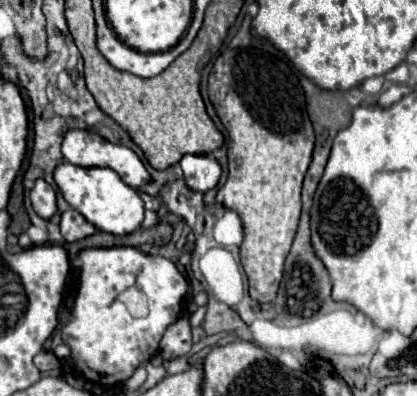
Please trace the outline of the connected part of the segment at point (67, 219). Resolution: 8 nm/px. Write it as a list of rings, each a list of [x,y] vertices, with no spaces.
[[[69,208],[61,214],[61,234],[71,244],[95,234],[95,228],[77,210]]]

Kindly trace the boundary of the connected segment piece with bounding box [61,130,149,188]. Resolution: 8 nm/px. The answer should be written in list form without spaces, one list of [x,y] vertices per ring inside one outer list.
[[[69,130],[65,140],[63,140],[61,152],[63,152],[65,162],[69,162],[69,164],[75,164],[75,166],[81,166],[81,168],[111,168],[111,170],[115,170],[121,176],[121,180],[125,184],[129,184],[131,188],[139,188],[139,186],[149,182],[149,172],[147,172],[147,168],[143,166],[143,162],[139,160],[139,156],[133,150],[129,150],[125,146],[111,144],[95,132]]]

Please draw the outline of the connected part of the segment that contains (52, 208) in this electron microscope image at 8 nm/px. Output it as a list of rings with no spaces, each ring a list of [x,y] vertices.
[[[43,178],[35,180],[35,186],[31,190],[31,204],[33,204],[33,210],[45,220],[49,220],[57,212],[55,192]]]

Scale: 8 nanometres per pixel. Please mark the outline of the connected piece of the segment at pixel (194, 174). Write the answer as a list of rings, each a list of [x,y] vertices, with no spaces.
[[[183,156],[181,158],[181,170],[183,178],[189,190],[193,192],[205,192],[217,186],[221,176],[221,166],[211,156]]]

